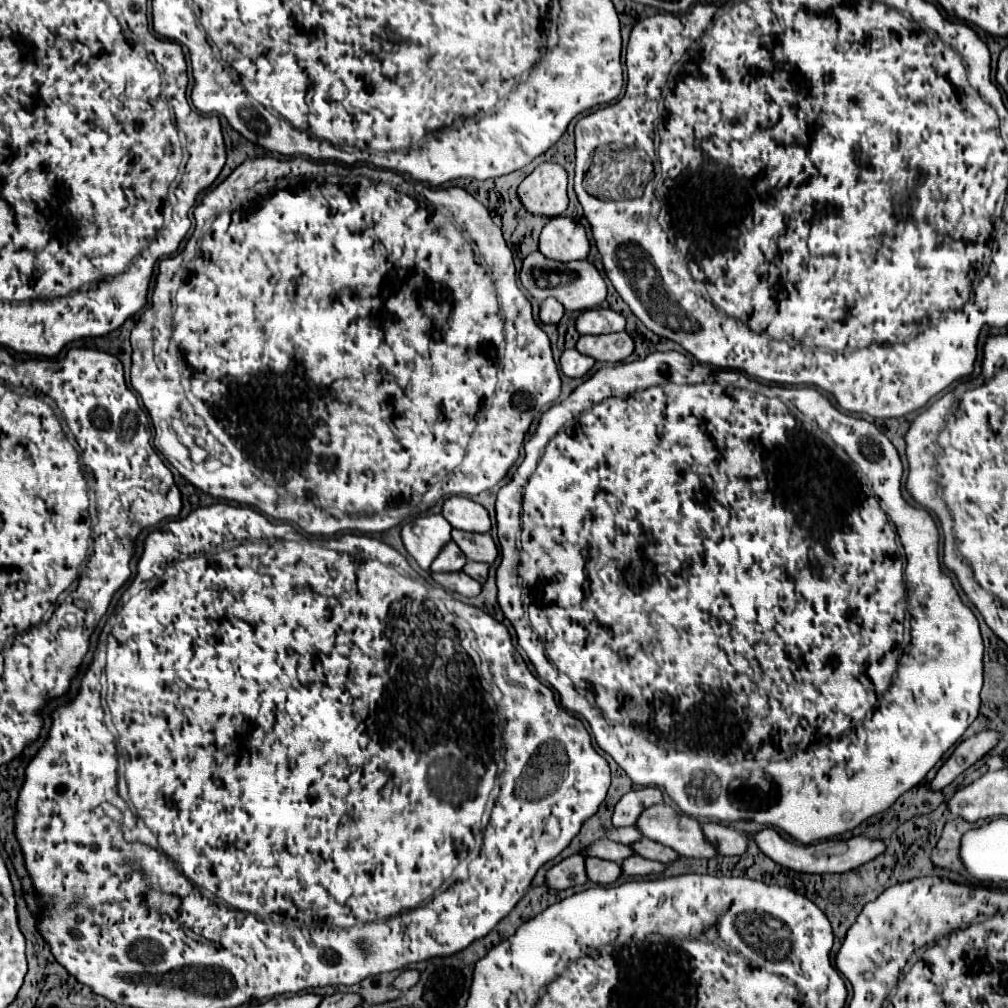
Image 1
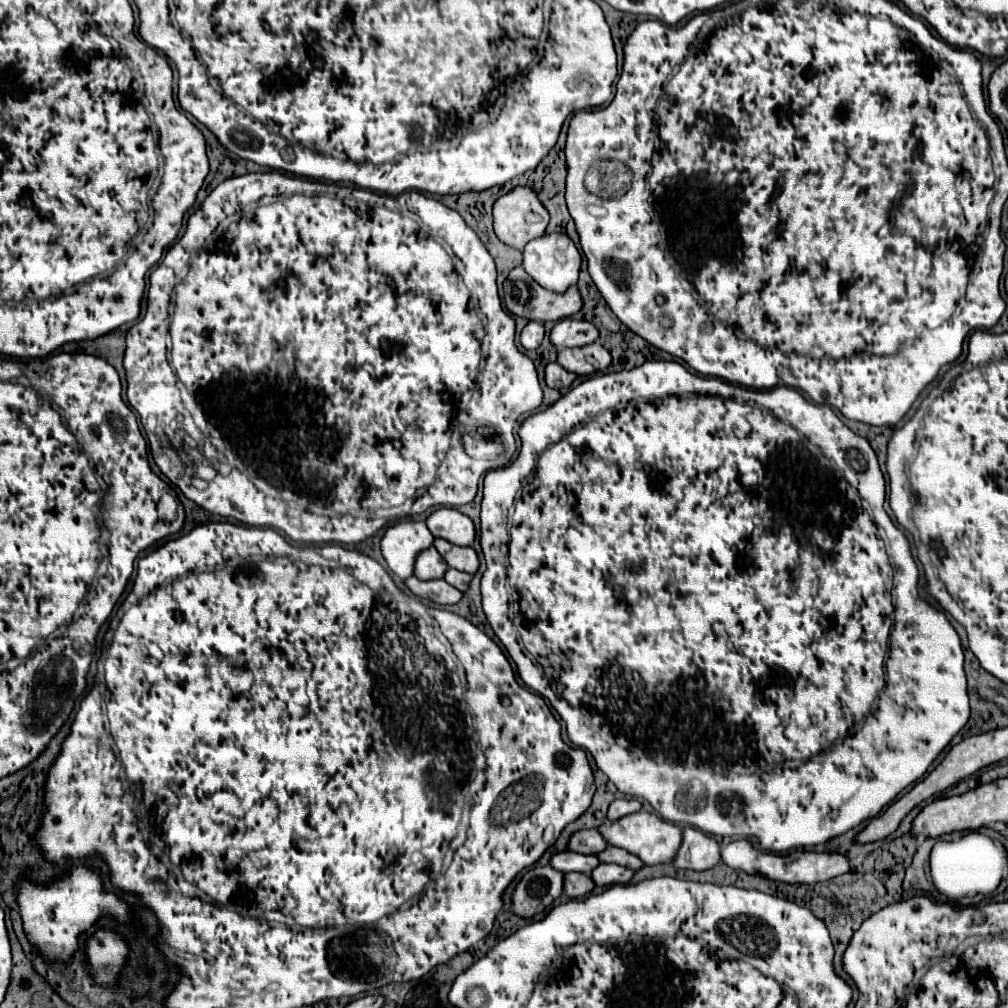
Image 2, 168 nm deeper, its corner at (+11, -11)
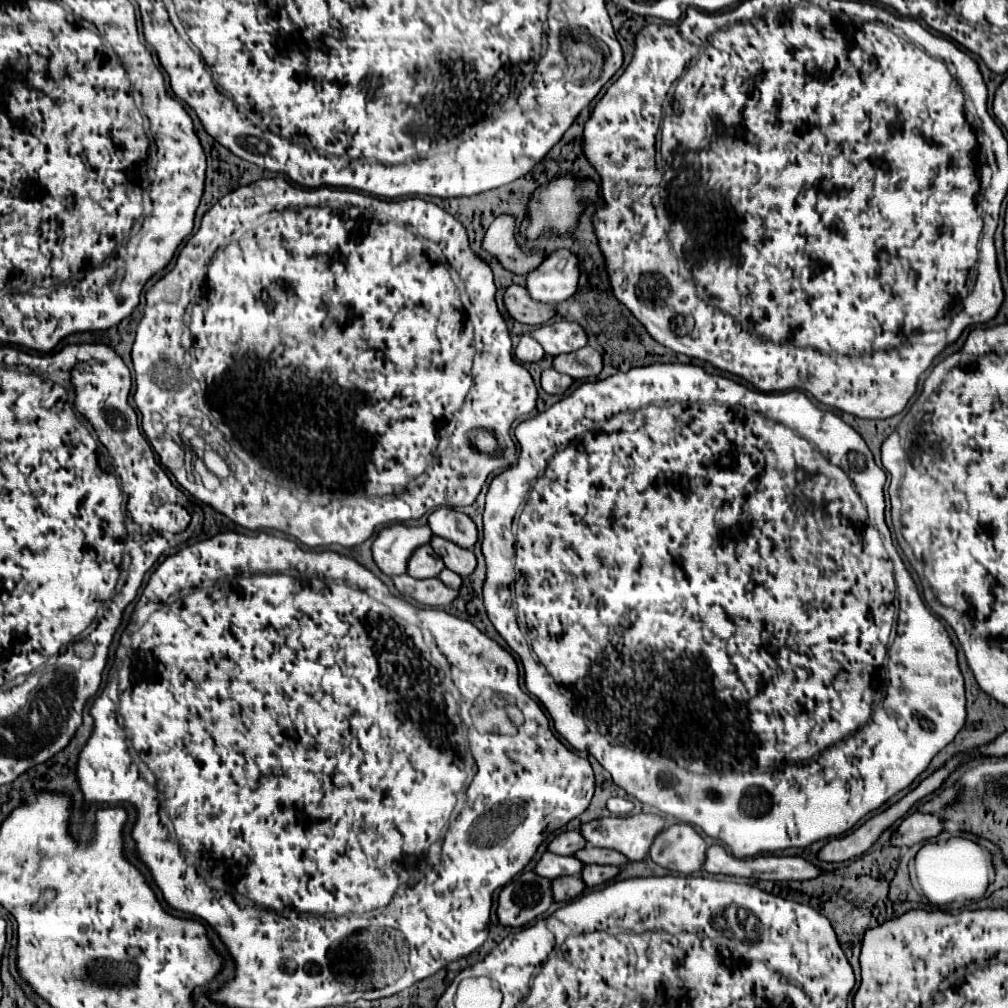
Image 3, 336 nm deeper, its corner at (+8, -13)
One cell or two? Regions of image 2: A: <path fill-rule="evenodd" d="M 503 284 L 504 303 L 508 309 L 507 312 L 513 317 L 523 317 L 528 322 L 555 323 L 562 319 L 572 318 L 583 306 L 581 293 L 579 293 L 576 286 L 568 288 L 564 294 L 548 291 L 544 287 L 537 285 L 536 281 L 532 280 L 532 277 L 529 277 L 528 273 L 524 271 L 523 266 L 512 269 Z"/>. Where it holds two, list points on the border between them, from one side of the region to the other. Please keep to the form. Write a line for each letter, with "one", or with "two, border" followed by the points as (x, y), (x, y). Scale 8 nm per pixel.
A: one

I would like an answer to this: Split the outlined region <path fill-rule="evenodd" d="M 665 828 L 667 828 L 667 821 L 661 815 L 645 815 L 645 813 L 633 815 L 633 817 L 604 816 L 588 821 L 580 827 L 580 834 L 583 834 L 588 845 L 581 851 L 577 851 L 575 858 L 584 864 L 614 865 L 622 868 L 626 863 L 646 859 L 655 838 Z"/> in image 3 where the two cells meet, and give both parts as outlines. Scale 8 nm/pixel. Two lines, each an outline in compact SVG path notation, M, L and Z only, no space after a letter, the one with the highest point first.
M639 813L639 815L633 815L633 817L604 816L588 821L580 827L580 834L583 834L583 837L591 846L613 849L627 856L630 862L639 862L648 857L655 838L665 828L667 828L667 821L661 815Z
M591 844L586 845L581 851L577 851L575 858L584 864L614 865L619 868L630 862L627 856L622 855L619 851L595 847L591 846Z

